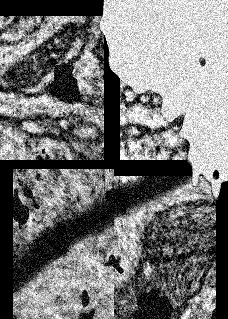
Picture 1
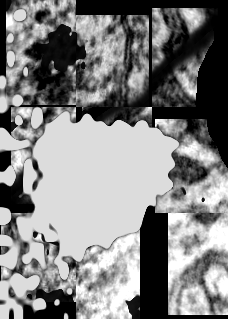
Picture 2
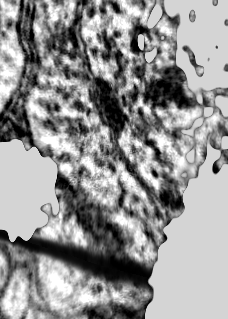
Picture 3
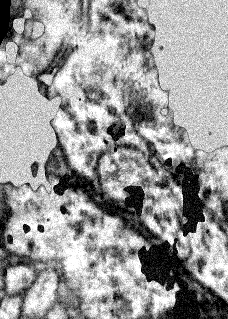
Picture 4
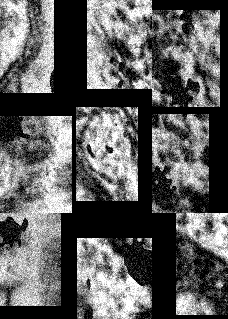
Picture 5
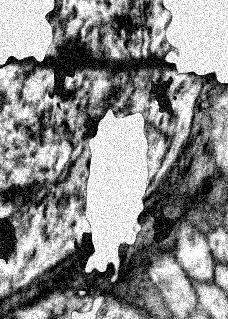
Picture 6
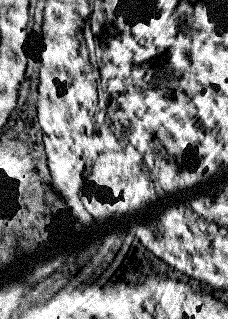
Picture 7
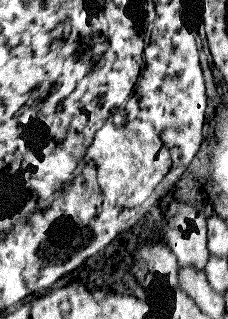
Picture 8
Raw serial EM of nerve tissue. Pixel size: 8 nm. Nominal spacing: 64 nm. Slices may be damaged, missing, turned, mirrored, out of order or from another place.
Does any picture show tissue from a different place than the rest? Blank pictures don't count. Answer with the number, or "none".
1

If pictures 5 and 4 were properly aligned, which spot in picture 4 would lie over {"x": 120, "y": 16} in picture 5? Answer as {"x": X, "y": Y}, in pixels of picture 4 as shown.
{"x": 115, "y": 33}

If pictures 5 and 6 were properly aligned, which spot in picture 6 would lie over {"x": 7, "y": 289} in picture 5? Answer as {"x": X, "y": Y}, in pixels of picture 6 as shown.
{"x": 203, "y": 295}

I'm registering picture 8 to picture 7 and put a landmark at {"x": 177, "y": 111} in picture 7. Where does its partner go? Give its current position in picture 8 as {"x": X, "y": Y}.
{"x": 60, "y": 97}

